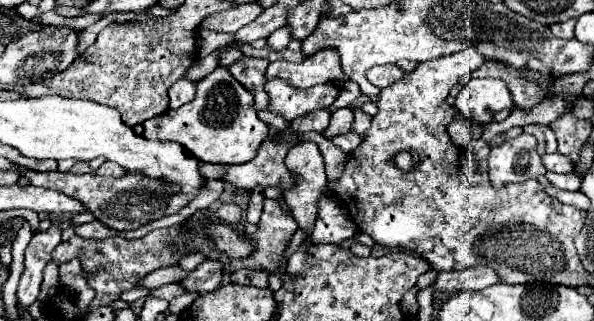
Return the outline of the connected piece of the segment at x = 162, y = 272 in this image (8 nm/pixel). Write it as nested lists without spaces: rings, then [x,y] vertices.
[[[169,266],[169,268],[153,270],[149,276],[145,276],[145,278],[141,280],[141,284],[147,286],[147,288],[159,288],[159,286],[163,286],[163,284],[183,282],[183,276],[187,276],[187,270],[183,270],[181,266]]]

